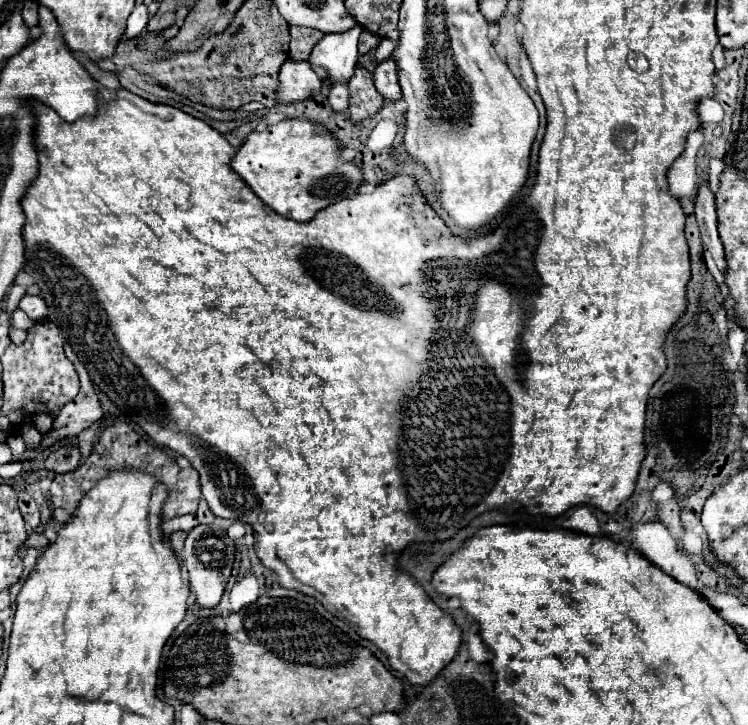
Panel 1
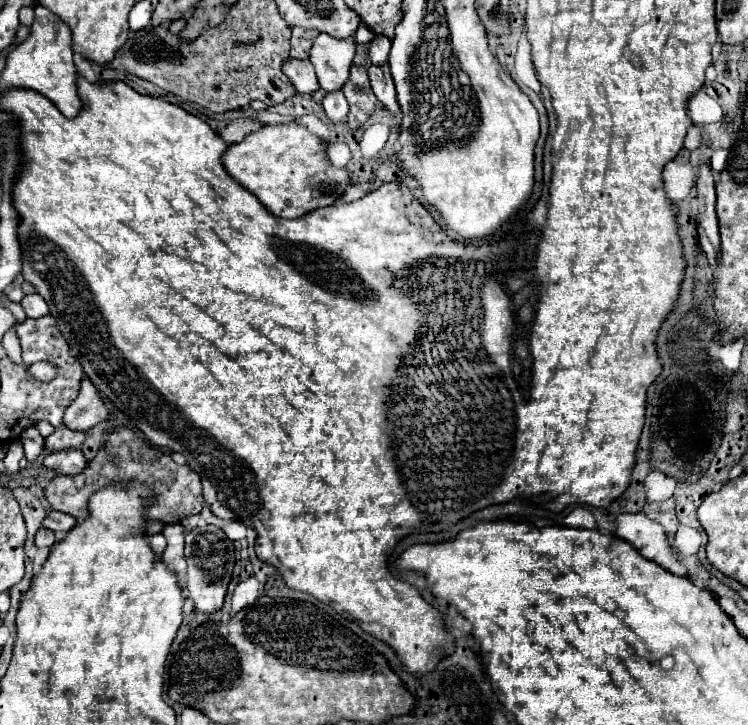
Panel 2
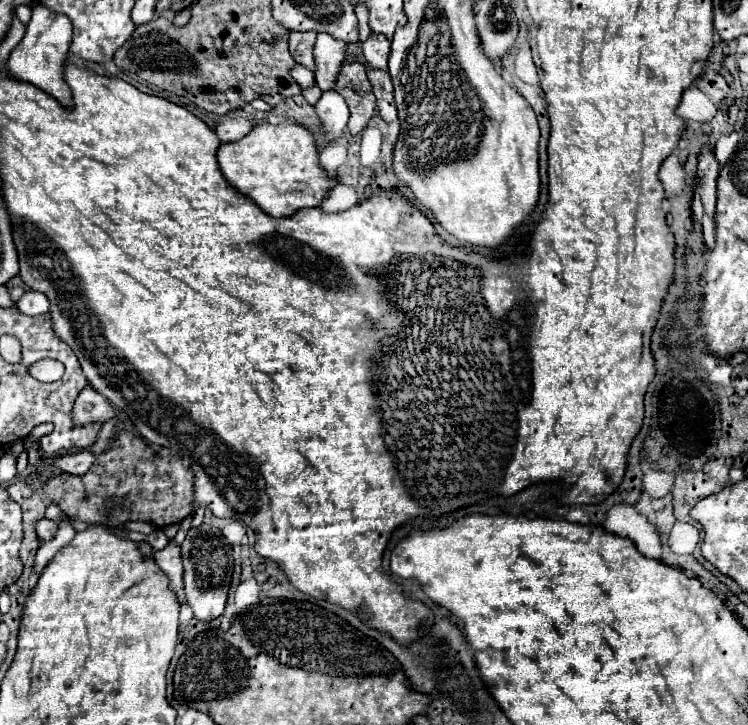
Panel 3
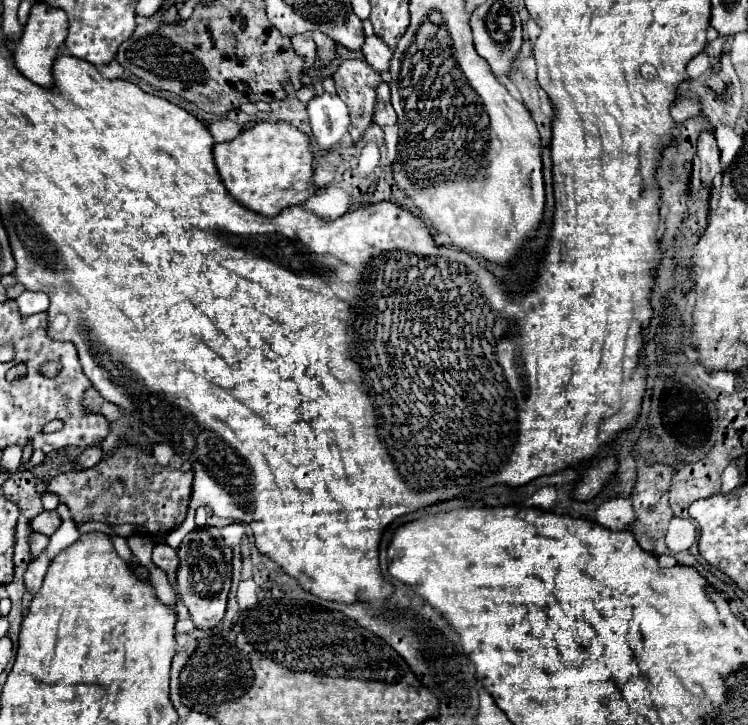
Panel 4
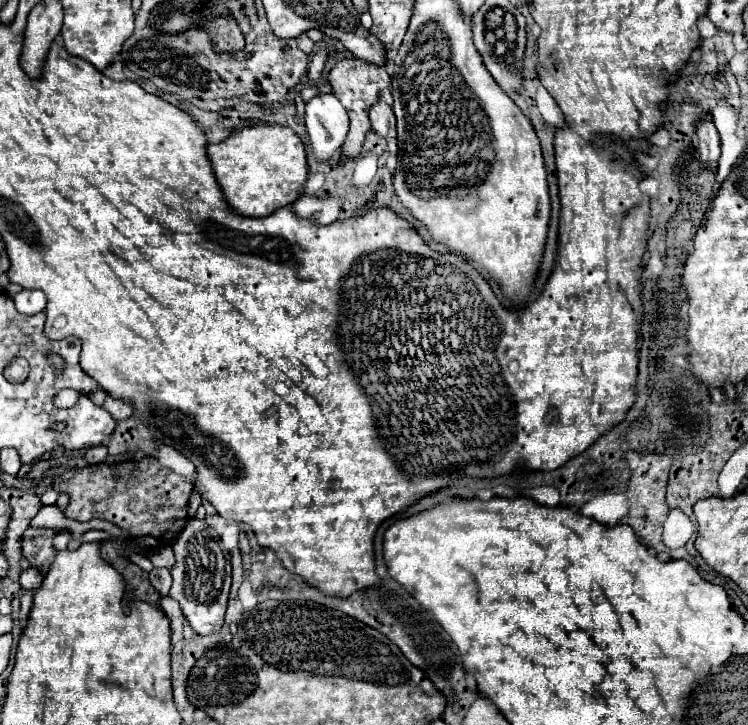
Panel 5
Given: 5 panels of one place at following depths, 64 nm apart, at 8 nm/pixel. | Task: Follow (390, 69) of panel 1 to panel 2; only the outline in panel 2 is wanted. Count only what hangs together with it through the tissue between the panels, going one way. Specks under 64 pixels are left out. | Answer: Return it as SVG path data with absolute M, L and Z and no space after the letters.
M388 64L370 66L368 68L368 78L370 78L372 90L374 90L378 102L384 106L384 110L388 110L390 114L396 116L400 112L400 106L396 102L396 90L394 90L392 76L388 72Z

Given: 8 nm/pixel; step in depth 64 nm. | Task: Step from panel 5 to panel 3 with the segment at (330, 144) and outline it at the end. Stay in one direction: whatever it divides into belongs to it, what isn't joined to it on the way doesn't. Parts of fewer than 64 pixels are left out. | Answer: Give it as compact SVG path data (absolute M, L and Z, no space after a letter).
M334 90L324 92L322 98L314 104L314 110L320 120L320 128L322 128L326 142L332 142L346 132L350 114L348 114L348 106L346 106L344 98L338 92L334 92Z

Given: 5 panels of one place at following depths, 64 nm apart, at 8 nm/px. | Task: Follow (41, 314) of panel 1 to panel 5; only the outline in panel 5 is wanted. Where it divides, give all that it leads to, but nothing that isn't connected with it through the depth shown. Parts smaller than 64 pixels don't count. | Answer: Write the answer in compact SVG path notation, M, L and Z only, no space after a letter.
M22 290L16 296L12 296L16 310L22 314L36 314L46 308L46 296L40 290Z

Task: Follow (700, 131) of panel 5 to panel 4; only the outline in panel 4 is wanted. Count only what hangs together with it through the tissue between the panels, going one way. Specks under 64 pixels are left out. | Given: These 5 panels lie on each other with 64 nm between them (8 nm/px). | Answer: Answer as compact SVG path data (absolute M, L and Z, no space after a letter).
M706 130L698 138L698 160L702 166L700 178L706 186L714 186L720 174L720 150L716 146L716 138L712 130Z

